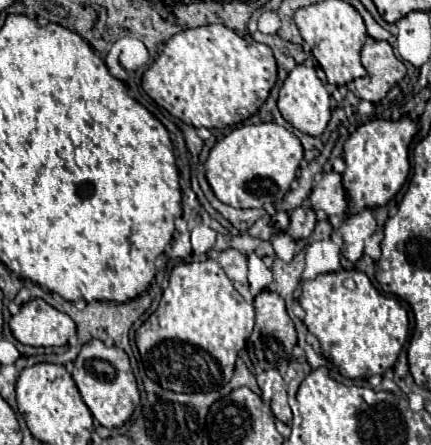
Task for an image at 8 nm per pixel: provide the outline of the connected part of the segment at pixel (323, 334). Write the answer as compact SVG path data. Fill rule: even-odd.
M337 270L319 274L301 284L299 306L305 310L305 326L319 340L325 358L345 378L369 378L389 370L407 336L409 316L397 298L387 298L375 290L371 280L359 270Z

